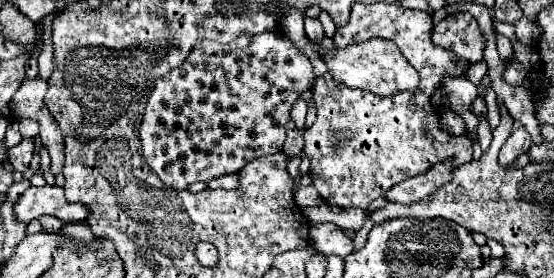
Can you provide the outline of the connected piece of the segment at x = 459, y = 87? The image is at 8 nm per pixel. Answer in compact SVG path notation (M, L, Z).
M445 75L443 87L447 91L451 111L455 111L465 121L465 127L471 133L475 133L479 121L477 121L477 115L473 111L469 111L469 107L473 103L473 99L477 97L477 87L463 75Z

